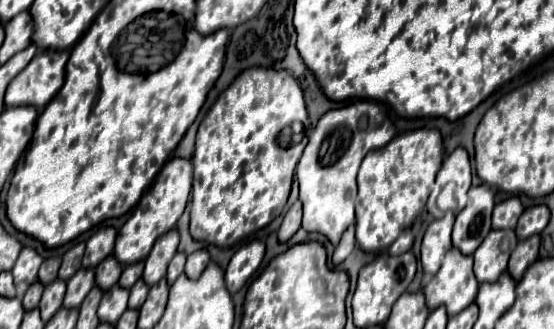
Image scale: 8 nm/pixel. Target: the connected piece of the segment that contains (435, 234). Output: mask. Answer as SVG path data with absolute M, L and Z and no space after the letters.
M448 211L442 219L436 219L428 225L422 239L422 257L420 257L426 277L432 277L440 269L440 263L446 251L452 247L452 241L450 241L452 225L454 225L452 211Z

